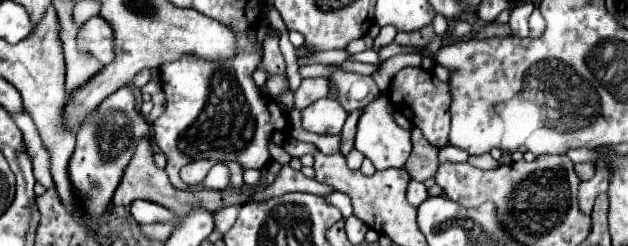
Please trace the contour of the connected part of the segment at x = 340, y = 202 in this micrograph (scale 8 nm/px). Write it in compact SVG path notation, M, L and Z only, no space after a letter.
M331 191L331 193L329 193L329 195L325 195L323 199L325 199L325 203L329 203L329 205L337 207L344 218L353 214L351 199L345 193L341 193L341 191Z

